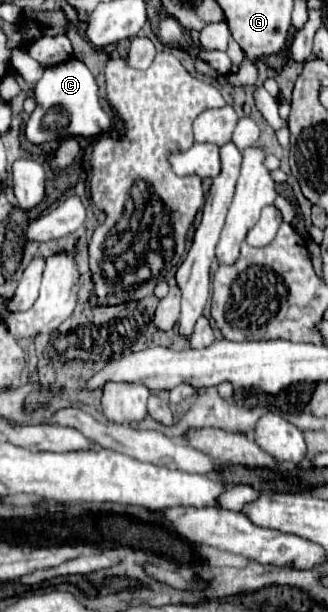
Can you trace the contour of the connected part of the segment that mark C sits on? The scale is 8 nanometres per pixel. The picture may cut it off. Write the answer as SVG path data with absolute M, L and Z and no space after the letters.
M76 58L66 60L64 64L56 64L50 66L44 76L40 78L40 82L34 86L34 94L36 94L36 108L30 114L28 122L26 122L26 138L32 144L42 144L50 140L50 132L42 128L42 118L48 110L52 108L62 108L68 114L68 126L66 126L66 134L60 134L58 140L62 138L94 138L98 135L109 132L114 126L114 118L111 114L104 112L100 106L100 96L98 96L98 86L96 80L92 76L92 72L88 70L88 66Z

